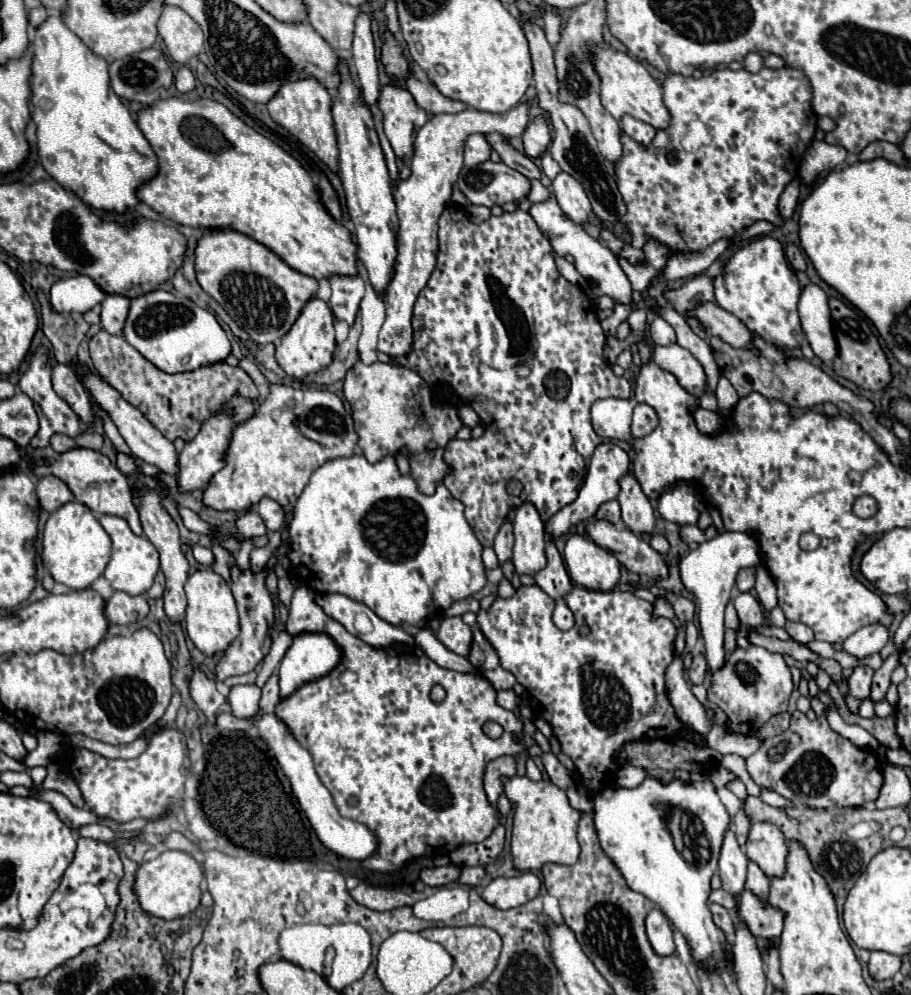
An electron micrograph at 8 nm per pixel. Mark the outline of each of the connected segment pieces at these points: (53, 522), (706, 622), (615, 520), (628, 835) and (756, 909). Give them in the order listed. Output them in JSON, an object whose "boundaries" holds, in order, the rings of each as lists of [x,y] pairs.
{"boundaries":[[[[68,502],[60,506],[54,514],[50,514],[44,526],[44,550],[42,560],[44,566],[50,570],[56,582],[72,588],[84,590],[88,588],[98,576],[102,576],[112,550],[112,540],[106,530],[100,526],[98,518],[92,510],[80,502]]],[[[724,532],[692,548],[680,560],[680,578],[688,592],[696,596],[700,634],[706,642],[706,658],[710,672],[724,666],[724,608],[730,600],[736,574],[742,568],[756,568],[760,564],[760,550],[750,532]]],[[[610,500],[610,502],[602,504],[600,510],[596,512],[596,518],[608,520],[608,522],[620,526],[622,524],[622,518],[620,518],[620,504],[618,504],[618,500]]],[[[646,778],[638,788],[610,786],[594,796],[594,824],[604,854],[612,860],[626,884],[656,902],[690,946],[698,968],[716,972],[732,968],[726,956],[724,932],[712,922],[708,908],[710,878],[718,868],[720,846],[730,816],[710,780],[686,784],[674,780],[660,784]]],[[[744,890],[738,916],[742,922],[748,924],[748,928],[756,938],[770,938],[778,944],[778,938],[782,932],[782,920],[784,920],[780,910],[774,910],[772,906],[762,902],[758,896]]]]}

